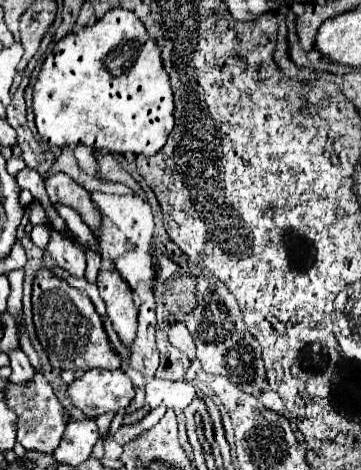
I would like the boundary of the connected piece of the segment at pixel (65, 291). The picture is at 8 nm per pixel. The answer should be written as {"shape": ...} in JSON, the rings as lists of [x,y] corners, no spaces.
{"shape":[[[38,270],[32,284],[32,310],[34,310],[34,326],[42,348],[48,354],[48,360],[54,368],[60,370],[116,370],[120,368],[120,356],[114,354],[112,346],[106,340],[106,332],[102,320],[90,302],[88,296],[70,288],[66,282],[52,276],[50,270]]]}

